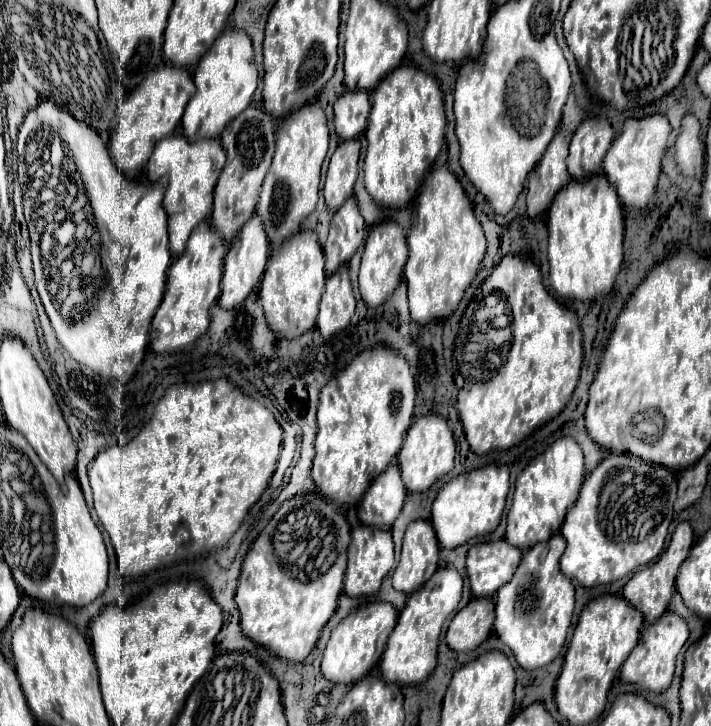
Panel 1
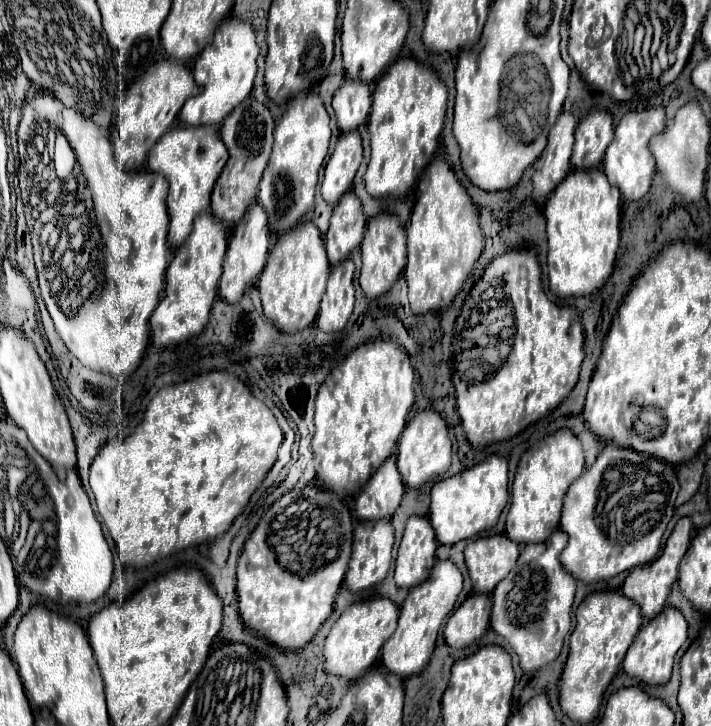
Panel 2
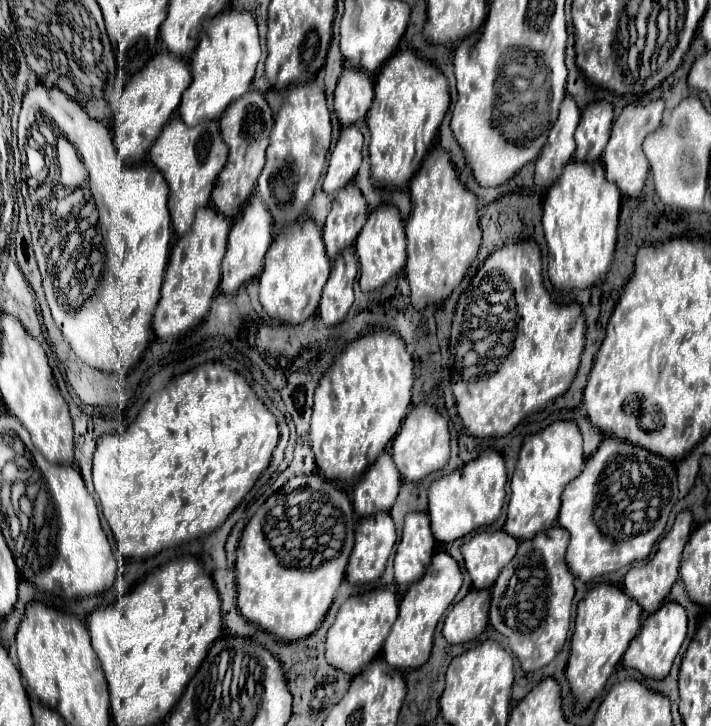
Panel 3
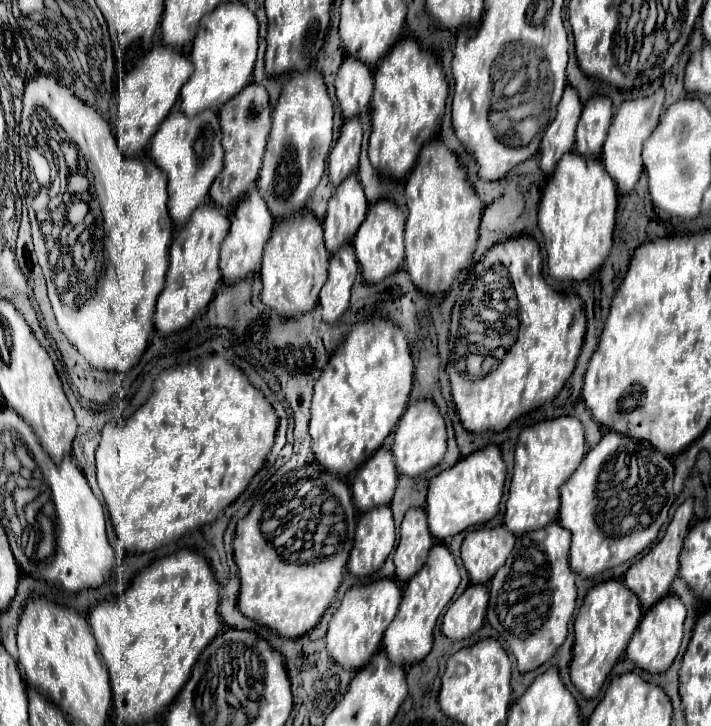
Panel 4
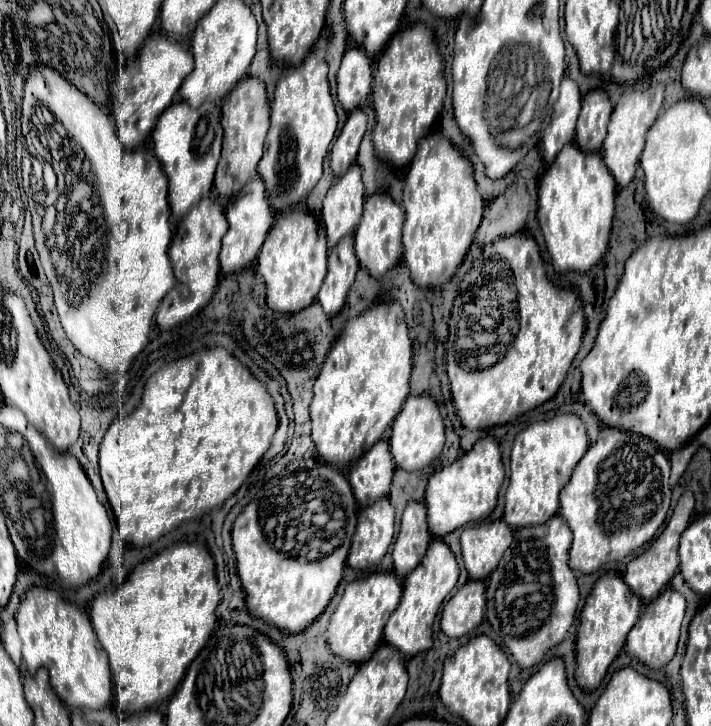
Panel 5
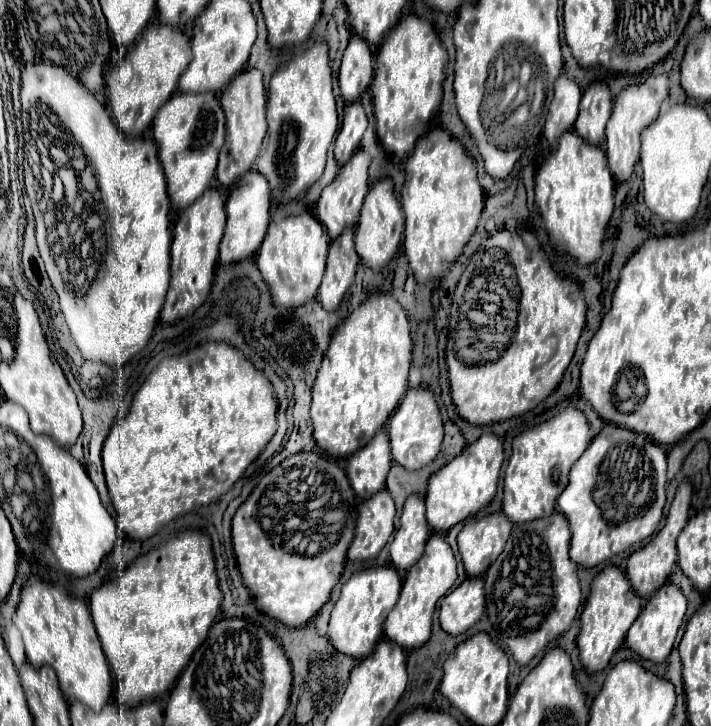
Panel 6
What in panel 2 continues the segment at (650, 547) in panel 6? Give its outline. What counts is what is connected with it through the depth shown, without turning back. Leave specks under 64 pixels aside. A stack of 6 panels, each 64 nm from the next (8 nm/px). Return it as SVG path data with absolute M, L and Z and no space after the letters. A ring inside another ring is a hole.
M684 516L676 522L672 534L668 536L668 540L664 544L664 550L662 550L660 558L656 558L654 562L646 564L646 566L638 566L638 568L628 572L628 576L622 584L622 592L624 592L624 596L628 596L630 600L636 600L640 604L644 618L650 620L652 616L662 612L662 608L666 604L666 598L670 594L672 582L676 582L676 578L678 578L678 564L680 564L680 560L682 560L682 556L684 556L684 552L690 544L690 538L692 538L692 522L690 522L688 516Z

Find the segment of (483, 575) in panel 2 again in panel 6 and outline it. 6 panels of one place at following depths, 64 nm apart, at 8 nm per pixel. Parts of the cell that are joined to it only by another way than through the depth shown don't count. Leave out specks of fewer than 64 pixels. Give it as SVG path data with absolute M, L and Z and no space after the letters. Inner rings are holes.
M494 512L484 518L476 518L458 534L458 550L468 576L482 576L492 560L502 552L512 530L512 522Z

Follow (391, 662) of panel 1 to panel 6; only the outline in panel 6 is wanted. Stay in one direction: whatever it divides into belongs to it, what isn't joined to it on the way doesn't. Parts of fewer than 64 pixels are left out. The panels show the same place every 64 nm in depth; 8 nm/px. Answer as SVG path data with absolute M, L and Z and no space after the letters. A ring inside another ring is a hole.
M432 532L432 536L428 538L424 556L406 572L400 600L396 602L396 606L386 618L384 634L408 650L422 646L430 638L432 614L436 610L436 602L452 588L454 580L456 580L456 560L454 560L452 548L448 546L442 532Z

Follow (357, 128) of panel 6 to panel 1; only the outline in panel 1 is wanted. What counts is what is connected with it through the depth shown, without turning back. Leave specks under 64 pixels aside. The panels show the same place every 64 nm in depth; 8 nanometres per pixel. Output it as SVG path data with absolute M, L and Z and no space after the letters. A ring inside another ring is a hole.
M344 140L338 144L332 160L328 164L326 180L324 180L324 200L330 212L336 212L348 196L352 196L352 188L358 176L358 158L360 158L360 142Z

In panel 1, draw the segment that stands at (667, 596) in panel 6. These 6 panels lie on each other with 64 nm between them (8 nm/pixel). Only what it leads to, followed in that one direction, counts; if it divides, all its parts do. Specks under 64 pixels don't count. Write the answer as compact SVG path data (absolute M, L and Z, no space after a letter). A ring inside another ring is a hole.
M664 612L664 616L660 616L654 624L646 626L642 630L638 644L634 646L634 650L630 652L630 656L622 664L620 678L624 682L632 682L644 690L664 692L672 682L674 668L676 668L676 656L686 640L688 640L686 620L682 616L678 616L676 612Z

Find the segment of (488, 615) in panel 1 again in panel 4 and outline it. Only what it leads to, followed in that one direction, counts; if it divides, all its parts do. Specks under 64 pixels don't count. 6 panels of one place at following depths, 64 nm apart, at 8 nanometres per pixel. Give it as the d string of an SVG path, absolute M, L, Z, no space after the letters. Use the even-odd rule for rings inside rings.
M470 584L446 610L442 618L442 634L450 640L472 636L484 622L488 606L488 586Z

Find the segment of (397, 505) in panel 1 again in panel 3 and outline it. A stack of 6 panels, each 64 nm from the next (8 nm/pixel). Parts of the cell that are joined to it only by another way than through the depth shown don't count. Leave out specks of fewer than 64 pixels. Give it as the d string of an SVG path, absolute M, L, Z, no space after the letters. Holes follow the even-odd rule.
M382 452L374 464L366 468L360 482L354 486L354 510L360 516L372 516L372 512L390 510L398 488L402 484L396 472L394 460L388 452Z

